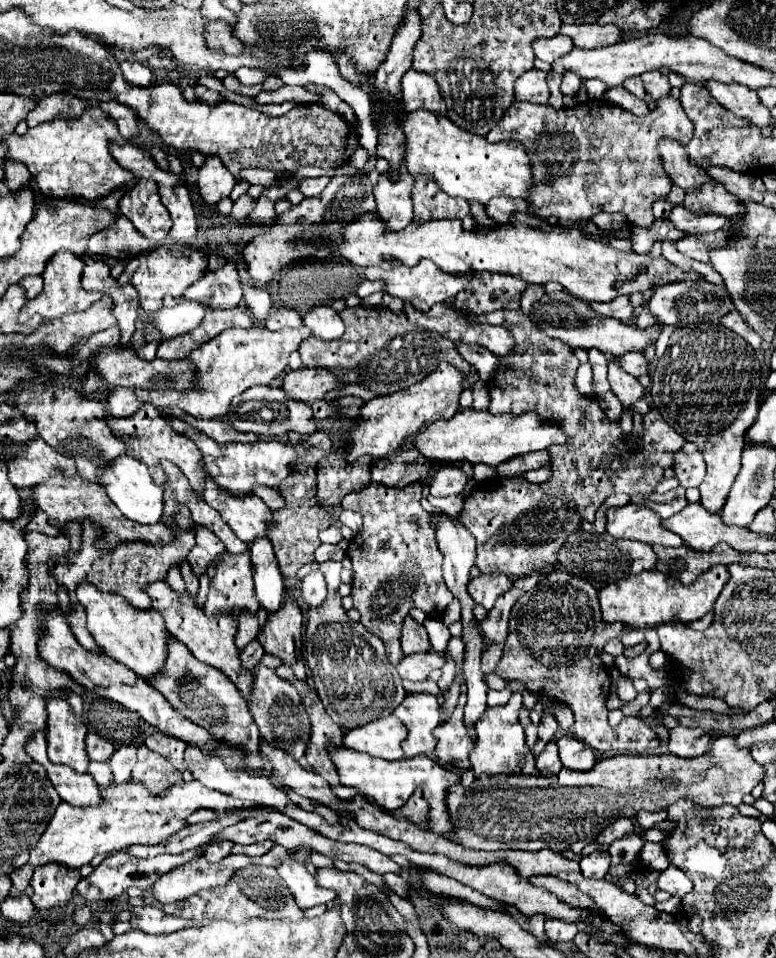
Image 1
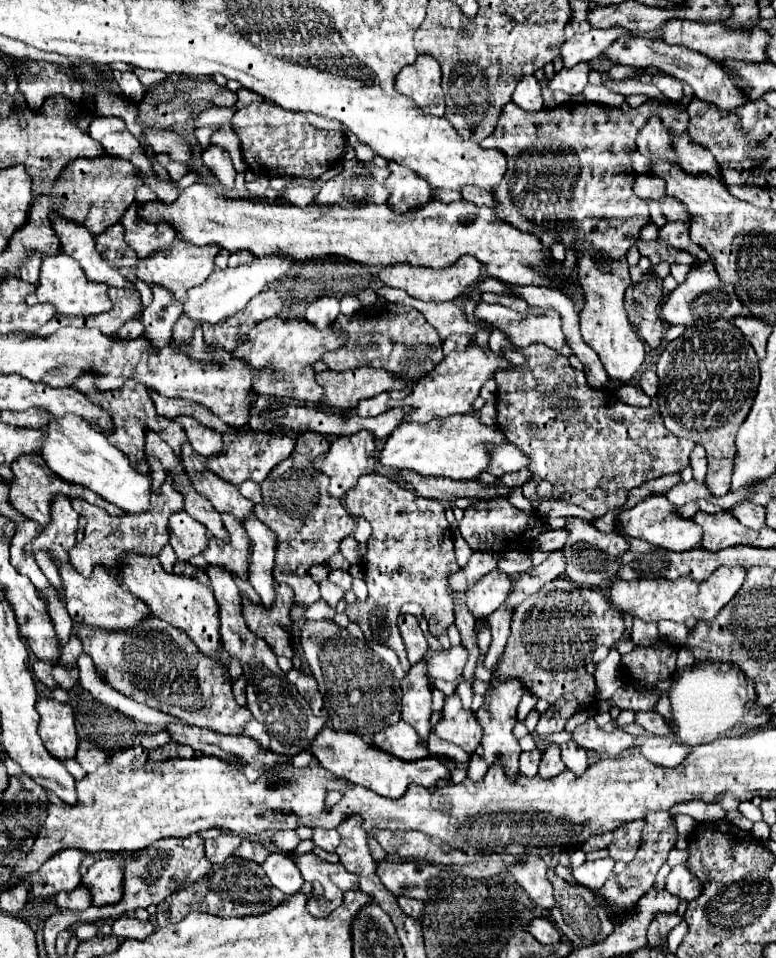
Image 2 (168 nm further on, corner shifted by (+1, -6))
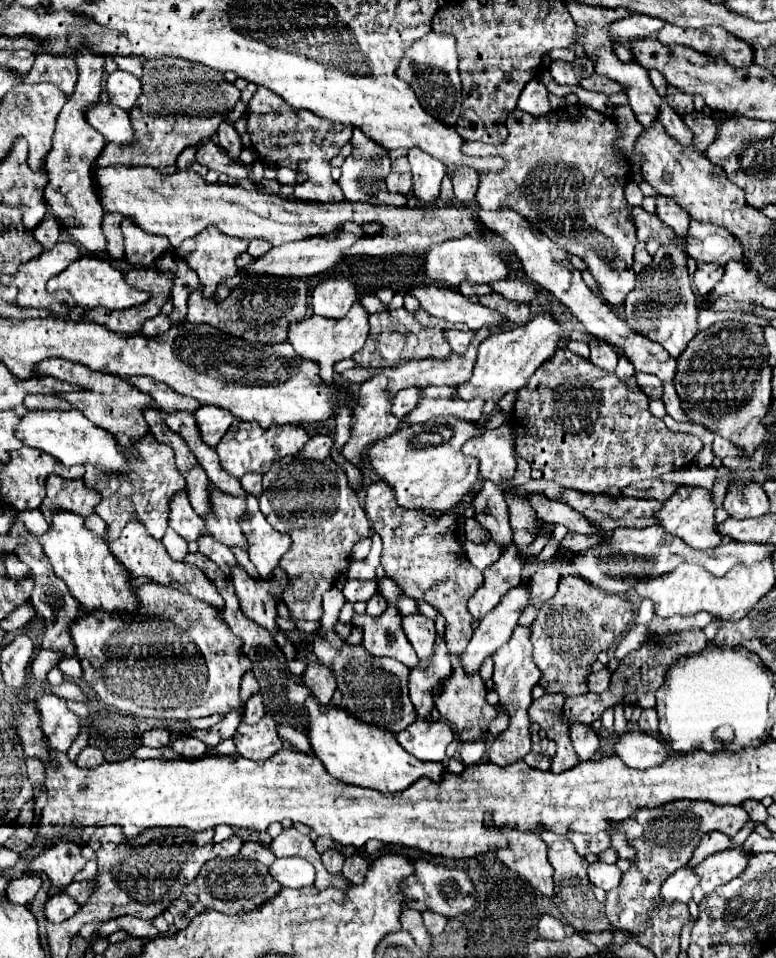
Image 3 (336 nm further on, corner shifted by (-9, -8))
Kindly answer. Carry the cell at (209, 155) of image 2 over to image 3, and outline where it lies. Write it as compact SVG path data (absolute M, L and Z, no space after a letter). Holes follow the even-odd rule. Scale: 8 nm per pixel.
M224 120L220 124L220 128L218 128L218 144L220 144L220 148L224 148L224 152L228 152L228 156L238 158L240 152L242 152L240 136L238 136L238 132L234 130L234 126L228 120Z

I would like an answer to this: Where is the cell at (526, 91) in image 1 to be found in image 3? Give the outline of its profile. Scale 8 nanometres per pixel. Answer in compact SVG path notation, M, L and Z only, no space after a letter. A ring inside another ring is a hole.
M532 78L520 98L518 98L518 108L532 114L532 116L544 116L544 112L550 112L550 100L548 100L548 90L546 86L542 84L542 80L538 78Z

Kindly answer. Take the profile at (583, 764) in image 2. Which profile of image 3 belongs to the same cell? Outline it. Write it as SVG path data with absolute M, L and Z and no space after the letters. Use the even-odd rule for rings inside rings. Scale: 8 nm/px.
M574 726L570 730L570 738L580 760L590 760L590 756L596 754L598 744L600 744L600 738L588 726Z

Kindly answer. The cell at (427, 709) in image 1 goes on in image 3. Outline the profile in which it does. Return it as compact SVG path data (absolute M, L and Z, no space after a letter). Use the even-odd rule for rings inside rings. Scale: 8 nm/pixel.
M438 638L434 646L434 654L428 660L420 660L418 666L410 670L408 694L416 708L418 718L432 720L430 712L434 708L436 696L440 694L440 684L448 678L448 674L452 674L448 650L444 640Z

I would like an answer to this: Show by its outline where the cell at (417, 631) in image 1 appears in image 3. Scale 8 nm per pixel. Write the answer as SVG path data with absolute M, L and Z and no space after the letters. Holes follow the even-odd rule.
M414 614L414 616L404 616L402 628L410 644L414 646L418 658L428 658L432 656L434 640L436 640L436 630L434 630L434 620L426 618L424 614Z

